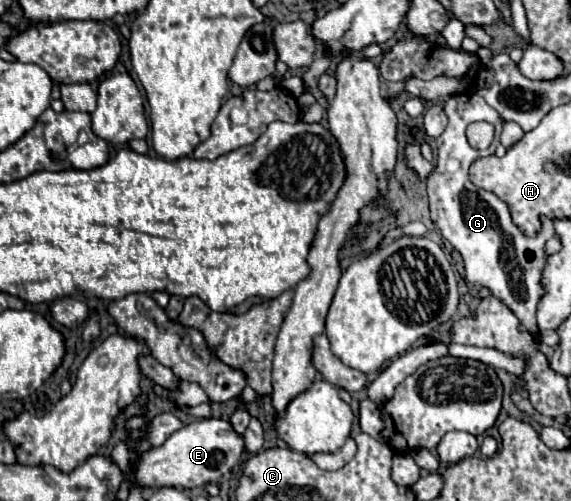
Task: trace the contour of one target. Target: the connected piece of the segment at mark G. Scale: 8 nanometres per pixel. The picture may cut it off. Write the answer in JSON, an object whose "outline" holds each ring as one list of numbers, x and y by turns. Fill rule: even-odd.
{"outline":[[459,93,451,95,443,105,449,125,435,139,437,141,437,167,427,177,427,195,433,223,441,229,443,239,447,239,463,257,465,263,465,279,475,287,489,287,491,295,501,299,521,321,521,327,537,333,535,309,537,301,543,293,541,285,541,269,545,265,545,241,555,235,553,221,549,217,541,217,543,225,535,237,527,237,521,229,511,221,511,209,507,203,495,193,487,193,485,189,475,187,469,181,469,167,479,157,493,155,501,129,505,125,503,117,491,109,483,97,477,93],[473,121,489,121,495,125,495,141,487,151,473,149,465,139,465,129]]}

